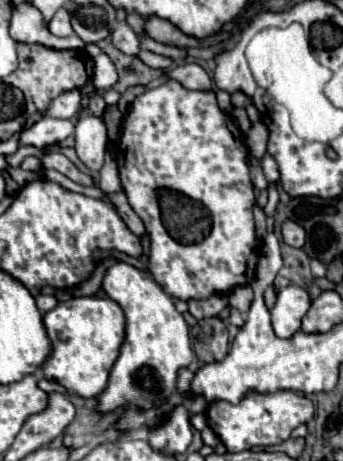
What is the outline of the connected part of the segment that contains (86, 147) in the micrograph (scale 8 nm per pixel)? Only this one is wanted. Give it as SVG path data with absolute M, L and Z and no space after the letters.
M86 115L76 123L76 153L90 171L100 171L106 153L106 125L102 119Z

